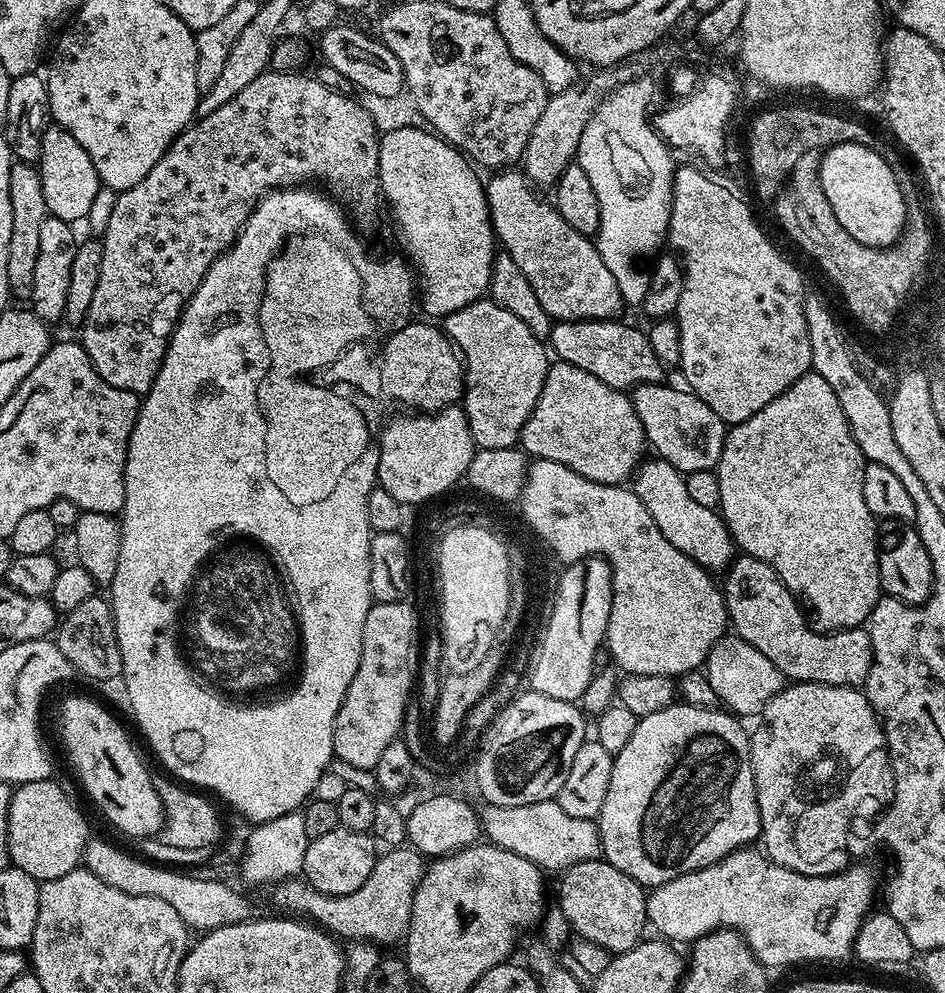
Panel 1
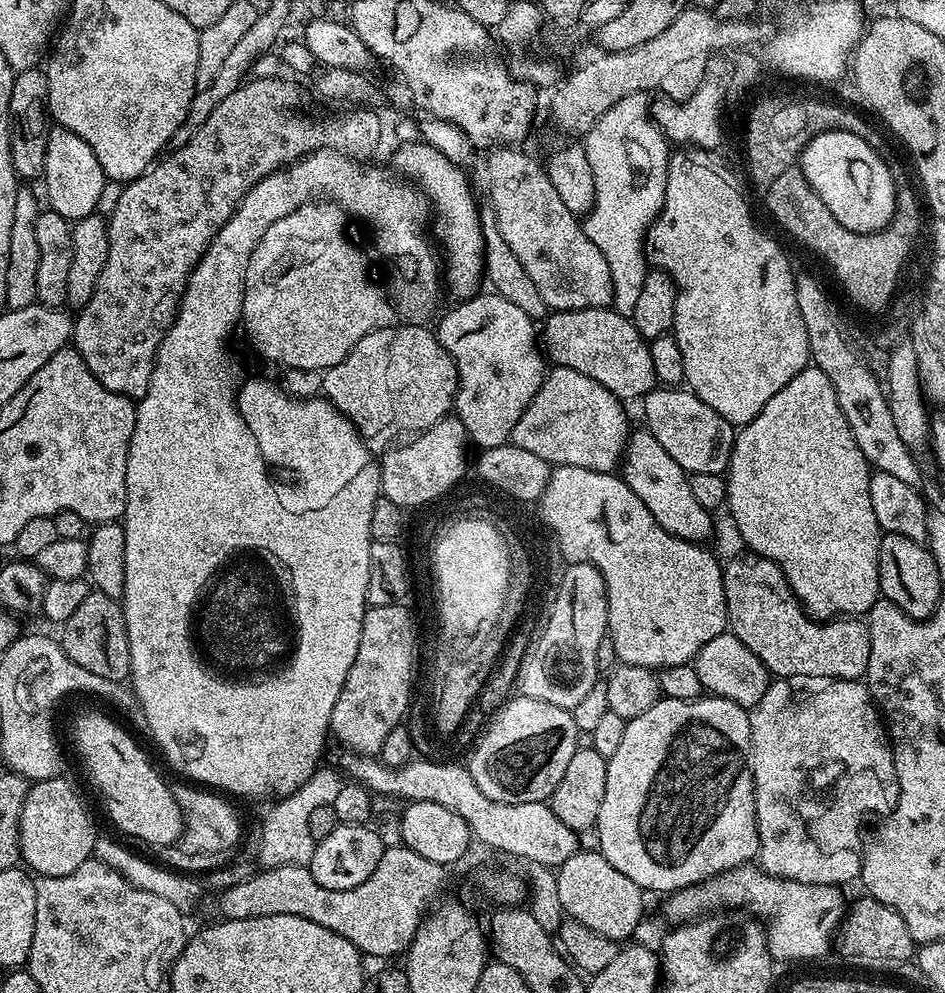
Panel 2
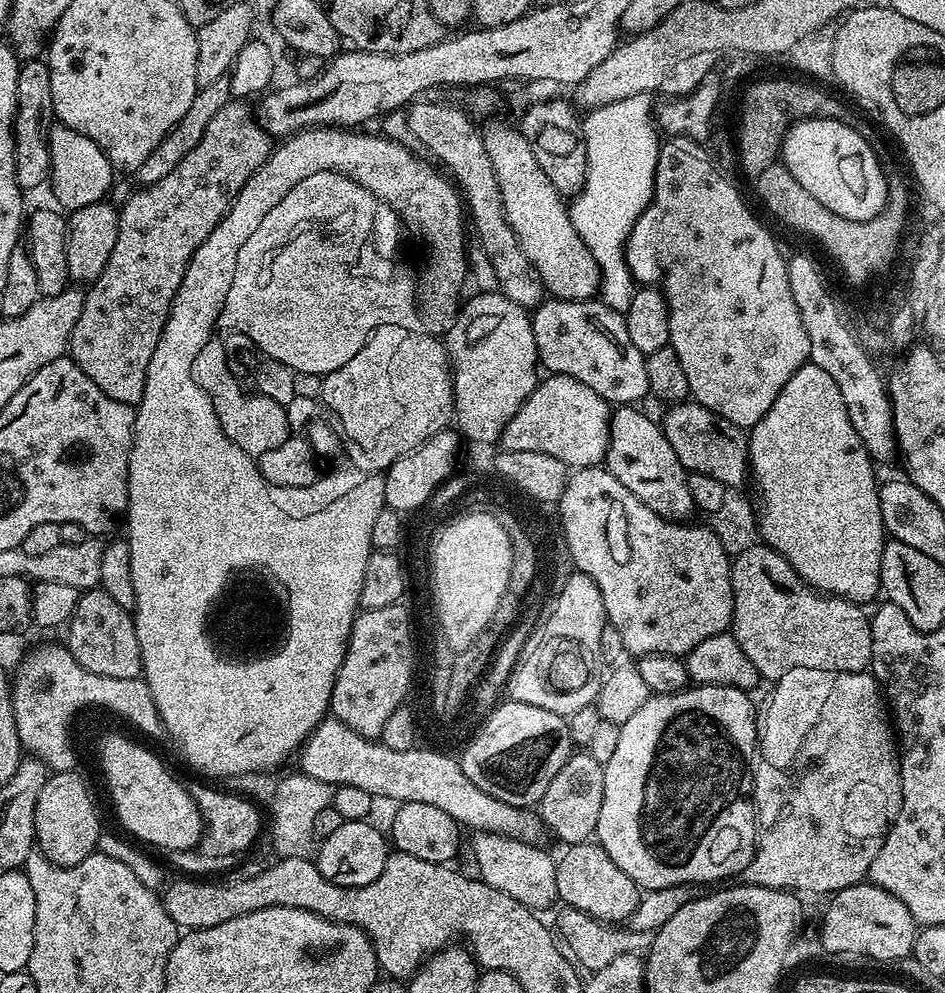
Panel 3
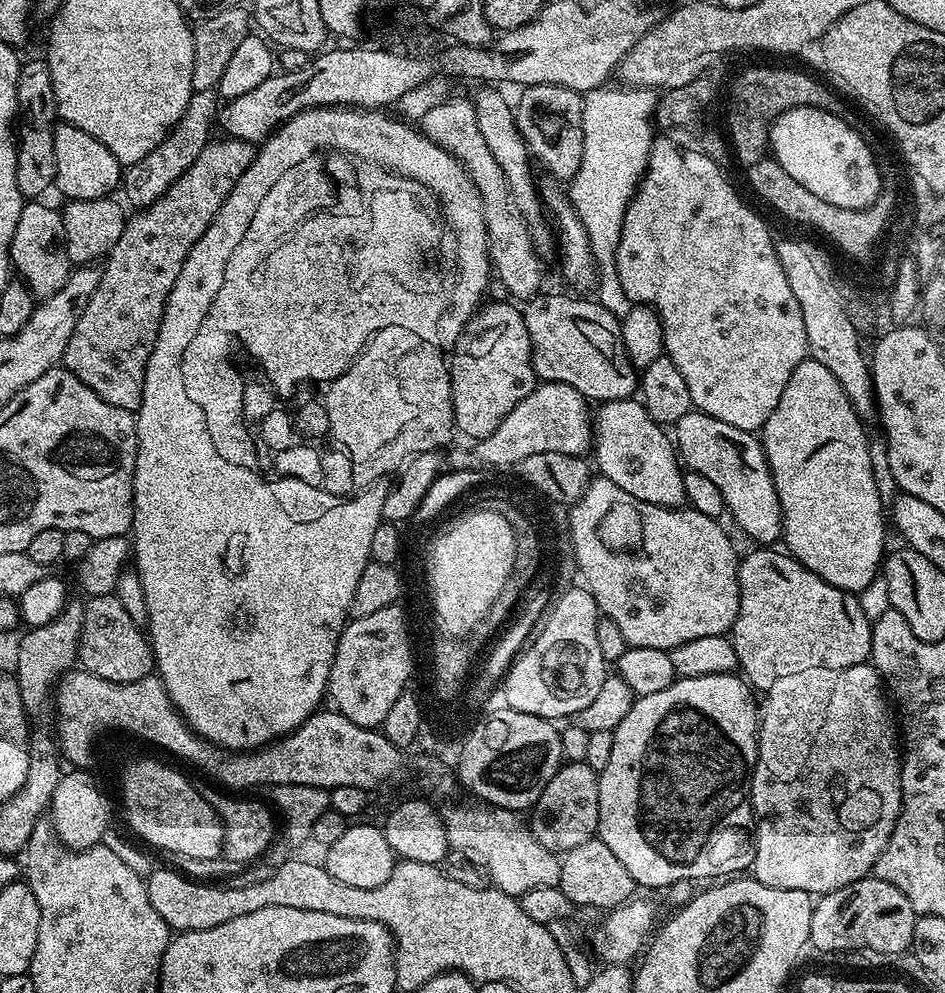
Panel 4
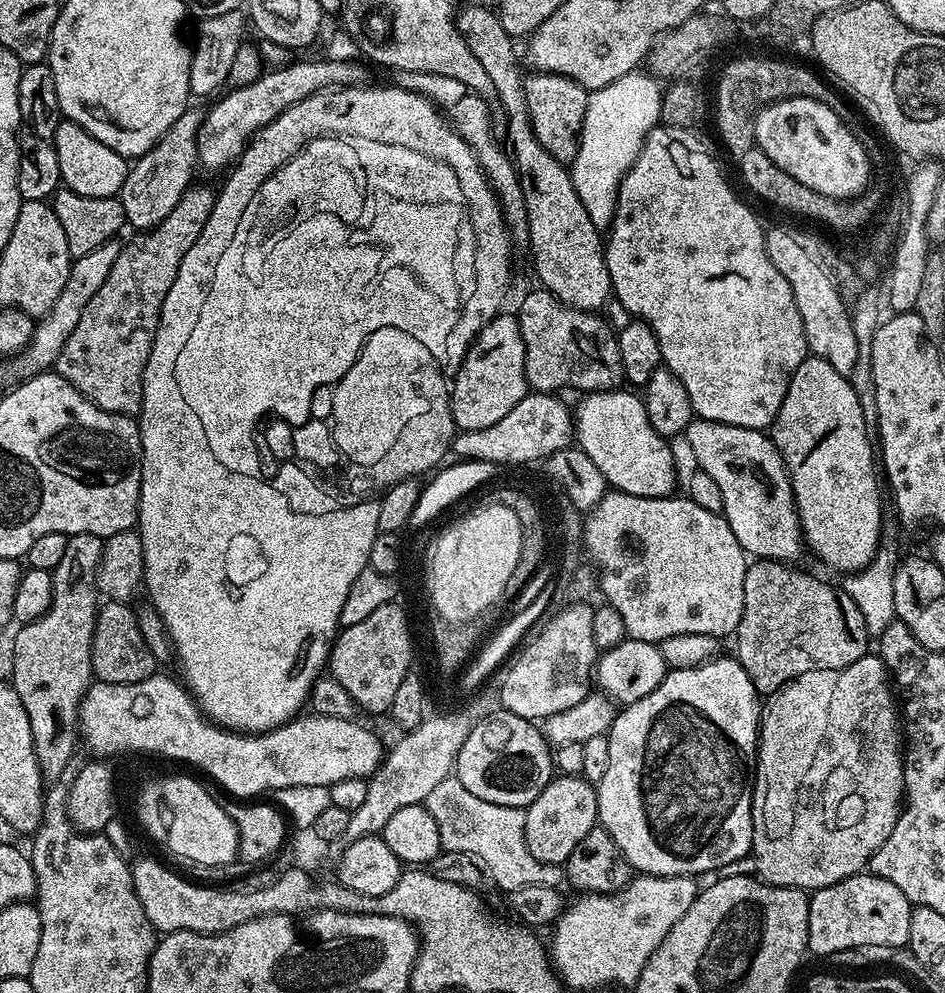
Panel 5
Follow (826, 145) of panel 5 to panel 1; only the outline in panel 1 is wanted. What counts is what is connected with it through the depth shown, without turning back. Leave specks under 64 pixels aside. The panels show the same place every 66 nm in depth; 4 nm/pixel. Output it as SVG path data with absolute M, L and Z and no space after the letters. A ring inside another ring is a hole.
M834 144L823 153L820 164L820 180L826 199L834 210L834 216L850 236L866 246L888 248L896 243L904 233L906 206L904 195L895 181L890 166L883 161L877 149L867 148L860 144Z

